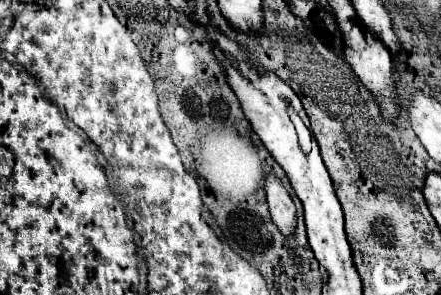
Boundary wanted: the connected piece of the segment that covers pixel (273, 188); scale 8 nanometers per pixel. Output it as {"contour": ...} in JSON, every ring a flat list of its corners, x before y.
{"contour":[[267,175,265,181,265,191,267,191,267,203,269,203,269,215,275,227,279,227,281,235,285,239,295,235,297,227,297,215,295,215,295,205,285,191,285,187,275,179,275,175]]}

